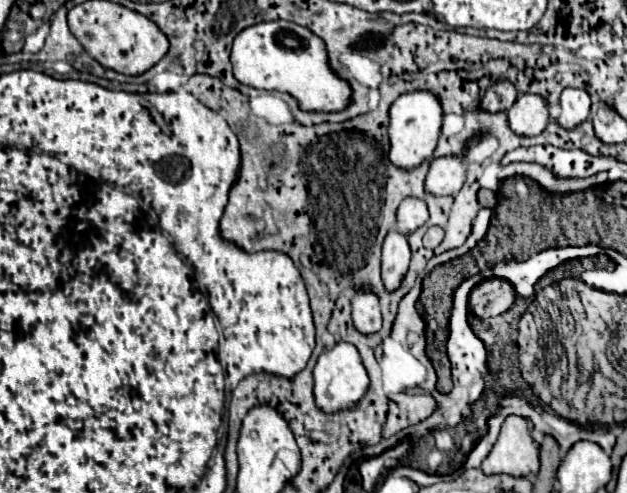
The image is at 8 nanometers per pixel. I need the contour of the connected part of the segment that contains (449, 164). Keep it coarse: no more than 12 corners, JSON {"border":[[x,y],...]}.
{"border":[[465,156],[431,160],[425,190],[457,194],[465,182]]}

